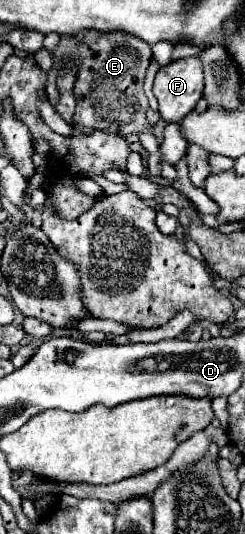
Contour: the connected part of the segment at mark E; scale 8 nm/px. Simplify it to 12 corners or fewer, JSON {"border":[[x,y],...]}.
{"border":[[125,31],[61,35],[79,59],[73,127],[119,137],[147,129],[151,45]]}

